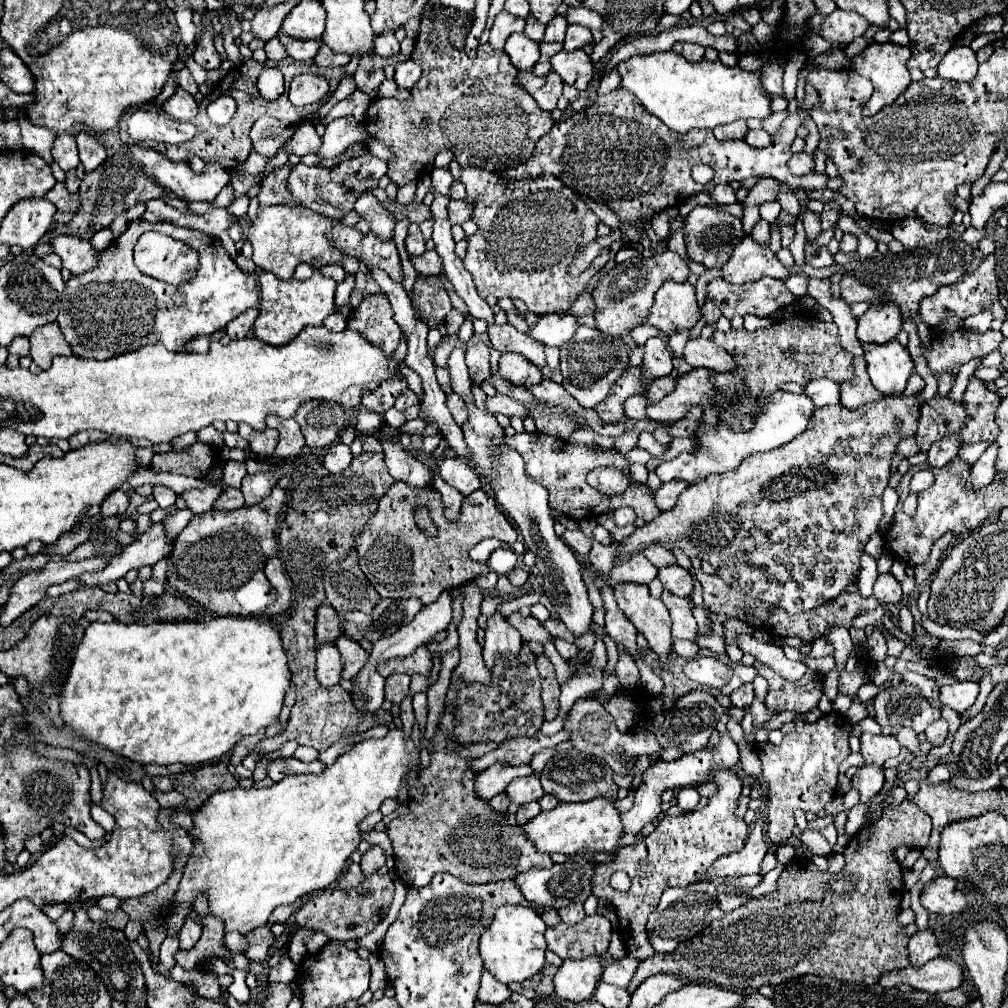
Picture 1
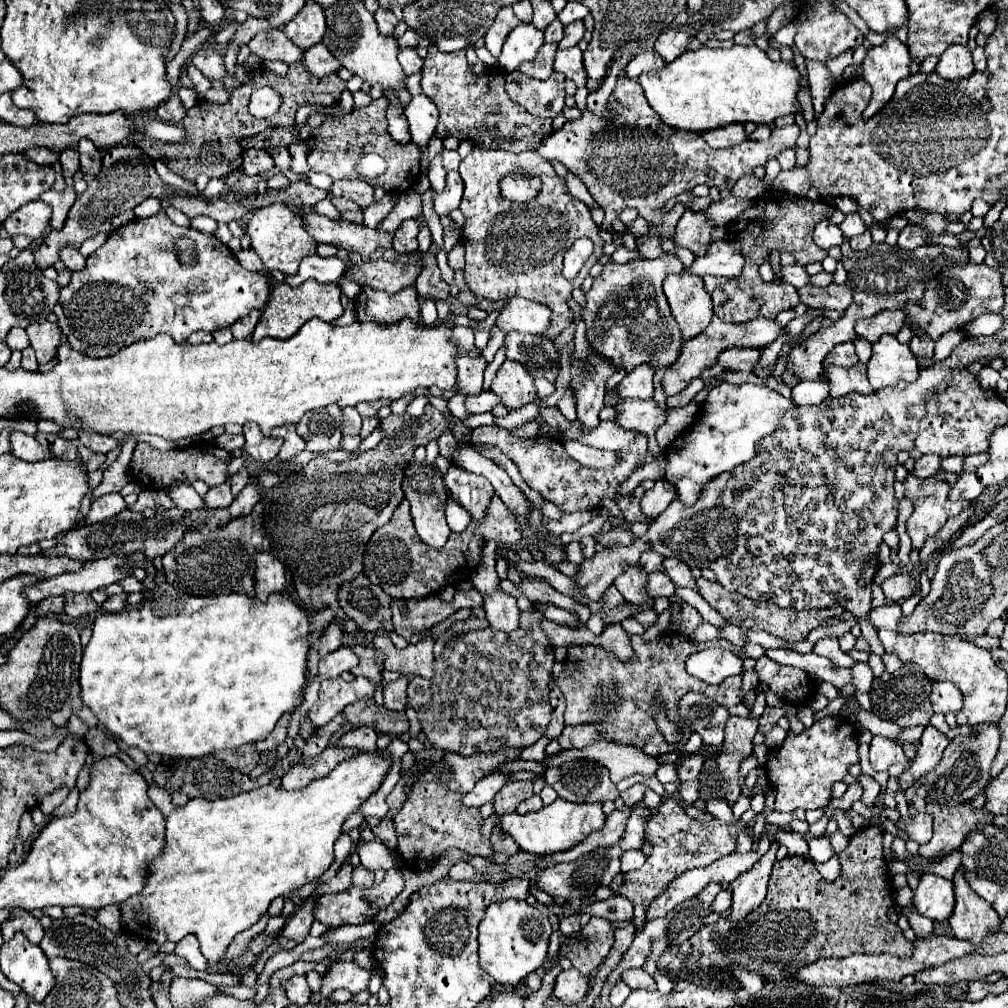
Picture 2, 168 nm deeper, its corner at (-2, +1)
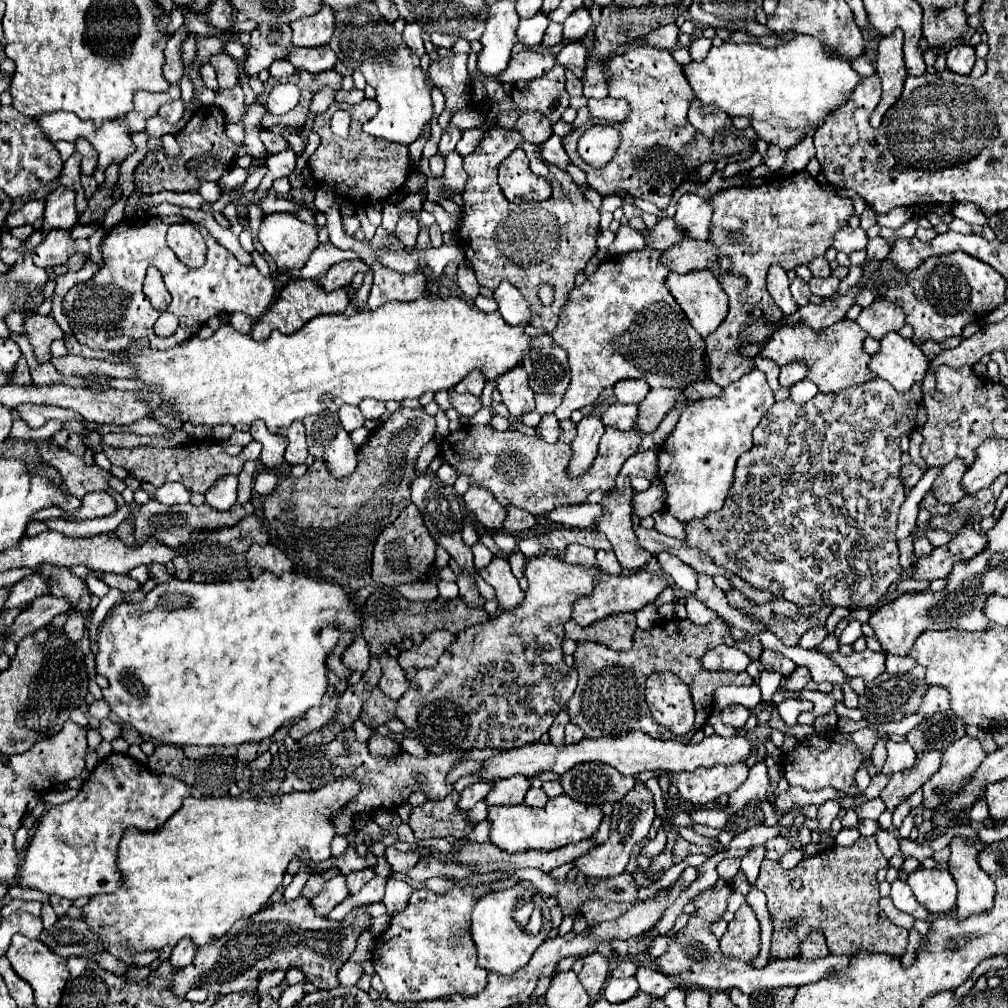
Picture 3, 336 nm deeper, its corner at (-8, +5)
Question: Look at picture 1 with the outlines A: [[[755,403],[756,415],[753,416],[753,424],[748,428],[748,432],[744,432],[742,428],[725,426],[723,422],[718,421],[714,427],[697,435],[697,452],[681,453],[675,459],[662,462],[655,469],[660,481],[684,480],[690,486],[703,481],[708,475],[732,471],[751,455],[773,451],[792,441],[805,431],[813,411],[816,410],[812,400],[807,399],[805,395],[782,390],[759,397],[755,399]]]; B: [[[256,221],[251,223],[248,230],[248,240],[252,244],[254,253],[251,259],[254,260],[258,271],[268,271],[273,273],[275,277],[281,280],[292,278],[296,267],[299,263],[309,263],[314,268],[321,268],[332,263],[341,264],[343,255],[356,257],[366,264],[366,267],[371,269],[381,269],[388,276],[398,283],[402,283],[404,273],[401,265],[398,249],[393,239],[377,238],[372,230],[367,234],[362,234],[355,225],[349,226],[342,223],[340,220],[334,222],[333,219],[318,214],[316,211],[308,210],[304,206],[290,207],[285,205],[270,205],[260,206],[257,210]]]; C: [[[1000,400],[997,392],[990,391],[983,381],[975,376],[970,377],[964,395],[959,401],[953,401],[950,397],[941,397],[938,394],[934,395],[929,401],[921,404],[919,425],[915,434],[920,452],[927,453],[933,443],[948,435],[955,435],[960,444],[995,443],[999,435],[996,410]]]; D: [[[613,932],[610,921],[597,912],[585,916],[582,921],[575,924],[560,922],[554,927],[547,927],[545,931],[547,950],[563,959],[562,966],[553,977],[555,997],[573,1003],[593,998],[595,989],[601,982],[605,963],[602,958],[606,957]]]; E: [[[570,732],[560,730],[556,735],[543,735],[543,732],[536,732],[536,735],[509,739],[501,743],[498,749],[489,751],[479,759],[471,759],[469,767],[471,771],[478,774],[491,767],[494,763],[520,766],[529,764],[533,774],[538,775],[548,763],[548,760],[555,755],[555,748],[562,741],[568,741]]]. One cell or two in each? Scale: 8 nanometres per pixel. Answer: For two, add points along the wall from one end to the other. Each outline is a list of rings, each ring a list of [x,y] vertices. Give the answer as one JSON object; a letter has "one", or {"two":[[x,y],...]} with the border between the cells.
{"A":"one","B":{"two":[[335,224],[326,231],[326,237],[343,254]]},"C":"one","D":{"two":[[601,958],[592,955],[579,959],[567,958],[563,960]]},"E":{"two":[[554,748],[541,749],[529,763]]}}

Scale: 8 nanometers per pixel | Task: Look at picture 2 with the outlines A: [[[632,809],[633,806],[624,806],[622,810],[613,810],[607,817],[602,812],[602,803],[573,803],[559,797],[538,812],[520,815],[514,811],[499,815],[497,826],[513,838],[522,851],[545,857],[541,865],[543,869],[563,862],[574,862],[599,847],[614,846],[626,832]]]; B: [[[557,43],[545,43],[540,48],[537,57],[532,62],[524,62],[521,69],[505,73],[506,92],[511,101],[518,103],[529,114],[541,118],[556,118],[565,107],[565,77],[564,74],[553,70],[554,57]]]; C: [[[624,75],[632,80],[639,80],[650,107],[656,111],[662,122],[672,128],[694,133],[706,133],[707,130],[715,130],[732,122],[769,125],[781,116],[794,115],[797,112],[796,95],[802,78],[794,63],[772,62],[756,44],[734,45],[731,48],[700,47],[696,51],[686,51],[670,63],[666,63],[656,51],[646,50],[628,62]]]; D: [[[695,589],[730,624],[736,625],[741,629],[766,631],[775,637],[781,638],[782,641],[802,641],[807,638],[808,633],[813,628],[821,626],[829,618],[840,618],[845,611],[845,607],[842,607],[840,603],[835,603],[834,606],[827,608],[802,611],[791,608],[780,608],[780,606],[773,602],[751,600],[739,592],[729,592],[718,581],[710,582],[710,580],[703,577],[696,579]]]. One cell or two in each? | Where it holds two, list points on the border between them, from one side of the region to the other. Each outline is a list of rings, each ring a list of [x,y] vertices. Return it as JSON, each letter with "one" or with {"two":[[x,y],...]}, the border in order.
{"A":{"two":[[607,817],[605,824],[599,830],[593,831],[572,847],[544,856]]},"B":{"two":[[518,71],[538,79],[545,79],[554,71]]},"C":{"two":[[666,65],[643,71],[637,78]]},"D":"one"}

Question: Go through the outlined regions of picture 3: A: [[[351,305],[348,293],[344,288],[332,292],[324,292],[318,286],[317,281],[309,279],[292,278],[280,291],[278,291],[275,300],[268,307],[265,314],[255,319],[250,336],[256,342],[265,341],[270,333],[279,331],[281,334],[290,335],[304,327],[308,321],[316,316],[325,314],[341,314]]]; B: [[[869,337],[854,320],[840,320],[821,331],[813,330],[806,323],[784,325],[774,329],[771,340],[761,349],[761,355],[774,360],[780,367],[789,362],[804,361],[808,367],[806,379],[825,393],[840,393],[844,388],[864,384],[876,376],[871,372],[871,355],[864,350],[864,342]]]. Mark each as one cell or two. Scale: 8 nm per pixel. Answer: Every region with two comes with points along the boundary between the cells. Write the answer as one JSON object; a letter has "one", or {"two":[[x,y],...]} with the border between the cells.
{"A":"one","B":"one"}

